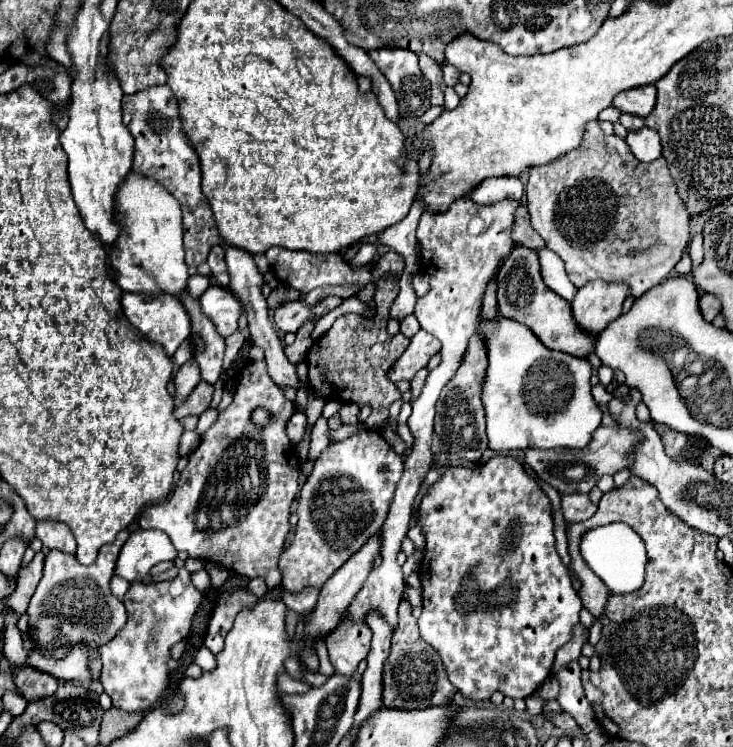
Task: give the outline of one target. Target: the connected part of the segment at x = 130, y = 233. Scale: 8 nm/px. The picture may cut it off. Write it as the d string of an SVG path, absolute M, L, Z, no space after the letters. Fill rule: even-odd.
M127 176L119 196L115 196L115 210L119 212L119 222L123 224L123 236L115 240L109 260L115 272L117 284L125 292L169 292L177 296L187 286L187 264L183 252L183 224L179 202L163 190L155 180L143 180L143 176Z

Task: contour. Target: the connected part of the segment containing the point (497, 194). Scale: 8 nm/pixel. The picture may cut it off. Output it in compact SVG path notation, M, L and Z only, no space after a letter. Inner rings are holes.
M487 178L469 194L469 198L477 204L495 204L505 198L521 202L523 182L519 178Z

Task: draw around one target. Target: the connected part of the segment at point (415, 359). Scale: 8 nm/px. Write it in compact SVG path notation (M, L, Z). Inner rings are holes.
M419 330L413 338L411 344L407 346L407 350L403 352L403 356L393 364L389 378L391 382L399 382L399 380L413 380L413 376L427 366L427 362L431 360L431 356L435 356L439 352L439 340L435 340L435 336L431 336L429 332Z

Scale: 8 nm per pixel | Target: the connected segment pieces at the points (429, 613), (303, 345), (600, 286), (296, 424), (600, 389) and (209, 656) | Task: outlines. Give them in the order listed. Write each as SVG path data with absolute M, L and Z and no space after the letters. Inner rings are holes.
M493 456L483 468L463 468L463 466L447 466L443 468L443 476L437 484L433 484L431 492L421 500L421 524L427 536L425 556L421 560L421 586L423 586L423 612L417 620L421 638L433 646L443 660L447 670L449 682L467 698L471 700L487 700L495 690L501 690L505 696L511 698L527 698L535 694L535 690L551 676L551 664L555 660L555 652L569 642L573 626L579 622L581 600L571 586L571 576L565 564L561 562L555 550L555 536L553 536L553 520L551 520L551 504L549 498L541 492L537 482L523 472L523 466L511 456Z
M318 320L307 322L299 329L296 334L295 342L284 348L284 353L290 362L296 364L306 358L308 350L313 345L314 340L311 338L311 332Z
M591 280L579 288L573 298L573 316L579 326L597 336L621 314L621 306L627 296L631 296L627 284L607 284L605 280Z
M295 412L293 418L287 422L287 436L293 444L301 442L303 438L303 432L305 432L305 426L307 426L307 416L303 412Z
M602 385L593 386L591 392L595 401L600 405L606 405L613 398L612 392Z
M201 648L201 650L197 650L197 656L195 656L195 664L197 666L201 666L203 670L215 670L215 654L209 650L209 648Z

